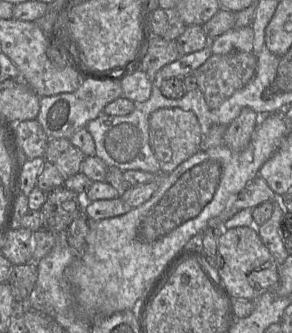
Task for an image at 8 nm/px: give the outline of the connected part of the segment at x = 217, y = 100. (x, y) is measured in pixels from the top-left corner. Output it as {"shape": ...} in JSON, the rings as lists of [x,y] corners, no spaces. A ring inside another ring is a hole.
{"shape":[[[252,52],[212,54],[193,72],[210,109],[217,109],[255,76],[257,59]]]}

